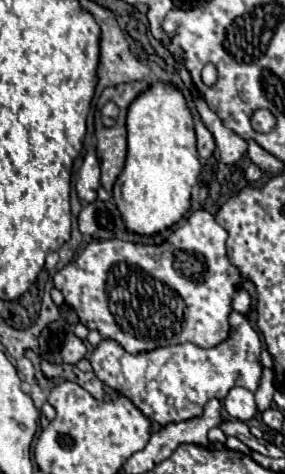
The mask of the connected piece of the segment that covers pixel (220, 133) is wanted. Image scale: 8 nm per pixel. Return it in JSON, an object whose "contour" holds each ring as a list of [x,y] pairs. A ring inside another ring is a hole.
{"contour":[[[198,98],[196,102],[196,110],[200,112],[206,128],[214,134],[214,140],[216,140],[216,146],[220,150],[220,156],[226,164],[234,164],[242,158],[242,154],[246,152],[246,140],[240,138],[238,134],[234,134],[232,130],[228,130],[220,118],[206,106],[206,102],[202,98]]]}

